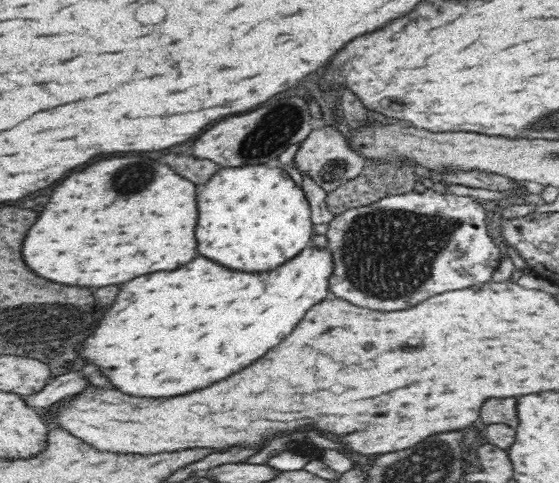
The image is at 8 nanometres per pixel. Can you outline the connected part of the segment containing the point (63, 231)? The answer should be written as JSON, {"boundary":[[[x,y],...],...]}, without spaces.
{"boundary":[[[145,155],[111,157],[63,179],[23,241],[25,263],[41,277],[63,285],[105,287],[153,271],[171,271],[197,255],[195,185]]]}

